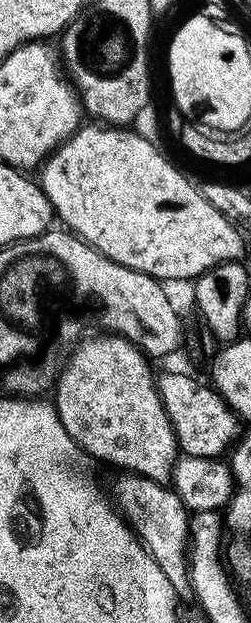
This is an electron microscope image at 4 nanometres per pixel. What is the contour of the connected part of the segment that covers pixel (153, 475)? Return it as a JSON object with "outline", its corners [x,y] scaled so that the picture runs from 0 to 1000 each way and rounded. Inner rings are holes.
{"outline":[[[410,536],[335,544],[287,563],[267,583],[239,596],[211,629],[223,668],[247,677],[259,700],[299,708],[363,735],[371,732],[490,751],[482,754],[586,764],[602,770],[661,772],[705,737],[697,692],[685,690],[665,661],[649,655],[610,597],[602,604],[590,573],[486,538]]]}

